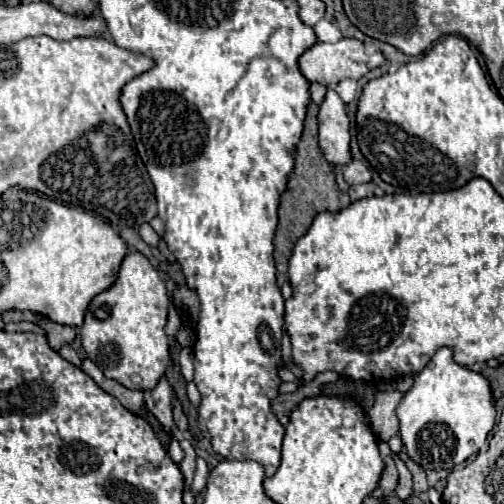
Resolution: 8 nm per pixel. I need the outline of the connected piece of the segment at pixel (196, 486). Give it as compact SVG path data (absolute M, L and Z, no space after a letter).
M196 459L196 475L194 475L194 481L192 481L192 491L196 495L204 489L206 479L208 479L208 465L206 465L204 459Z

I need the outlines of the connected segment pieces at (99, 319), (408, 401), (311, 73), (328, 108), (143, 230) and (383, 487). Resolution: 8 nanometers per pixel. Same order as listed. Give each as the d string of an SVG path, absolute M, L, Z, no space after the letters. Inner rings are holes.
M128 251L112 287L98 293L88 305L80 331L88 359L94 361L106 377L128 389L152 389L170 361L168 337L164 333L168 305L170 299L166 295L166 285L148 257L140 251ZM132 373L142 377L142 385L134 385L130 381Z
M440 347L430 363L414 377L414 385L404 393L396 415L408 455L424 469L448 471L478 453L496 421L488 379L458 365L450 347Z
M340 39L336 43L316 43L314 47L310 47L300 59L300 71L308 81L316 81L320 85L338 85L344 79L360 79L364 77L370 69L382 67L384 65L384 55L380 51L376 53L366 53L364 43L358 39Z
M328 89L324 103L318 113L320 121L320 149L330 165L348 165L352 161L350 153L350 119L346 113L346 105Z
M144 223L144 225L140 227L140 237L142 237L150 247L158 247L158 243L160 243L160 237L154 233L154 229L152 229L148 223Z
M384 441L380 443L380 453L382 453L382 457L384 457L386 469L384 469L384 473L382 473L382 479L380 479L378 487L376 487L376 491L372 493L376 499L388 497L388 495L394 493L396 487L398 487L398 471L396 471L396 465L394 465L394 459L392 459L392 451L390 451L388 443L384 443Z

